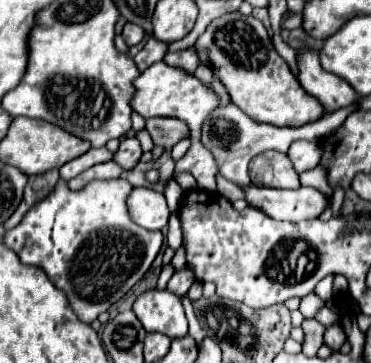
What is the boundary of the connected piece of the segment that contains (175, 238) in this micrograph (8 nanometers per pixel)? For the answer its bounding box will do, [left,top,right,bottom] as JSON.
[167,211,183,251]

